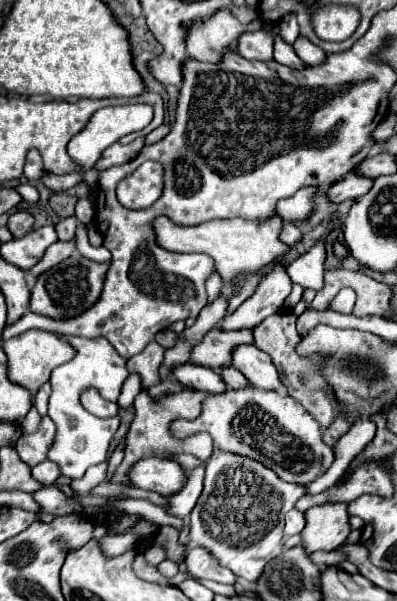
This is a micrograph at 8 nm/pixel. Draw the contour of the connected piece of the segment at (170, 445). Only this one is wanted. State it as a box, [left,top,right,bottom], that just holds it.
[110,389,212,487]

